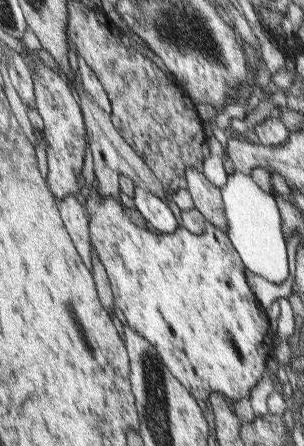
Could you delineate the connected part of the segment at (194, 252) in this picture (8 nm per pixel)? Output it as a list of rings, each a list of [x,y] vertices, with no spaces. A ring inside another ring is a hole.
[[[97,191],[92,192],[87,199],[85,199],[85,209],[89,215],[88,220],[88,233],[90,239],[90,245],[93,246],[95,251],[95,257],[97,261],[101,263],[105,270],[107,281],[109,282],[111,293],[114,299],[114,305],[125,317],[125,321],[135,333],[138,333],[146,339],[153,349],[159,355],[162,364],[167,367],[169,373],[173,377],[177,378],[177,381],[181,382],[182,386],[189,393],[192,393],[193,397],[196,397],[199,401],[207,402],[208,396],[212,392],[221,393],[223,397],[231,399],[232,402],[236,402],[240,399],[248,399],[250,391],[253,386],[263,377],[263,373],[266,373],[266,361],[269,358],[274,358],[273,355],[273,329],[269,325],[269,313],[265,313],[265,309],[261,307],[261,301],[257,300],[257,293],[253,293],[253,281],[249,281],[249,269],[245,269],[243,261],[239,259],[237,251],[233,249],[231,242],[227,235],[225,235],[225,229],[217,229],[213,227],[209,221],[204,221],[205,229],[201,235],[193,235],[189,233],[183,226],[177,226],[177,229],[171,233],[171,235],[165,235],[165,233],[153,233],[148,231],[147,228],[140,229],[137,225],[133,224],[121,209],[121,203],[119,203],[118,197],[105,196],[99,197]]]

